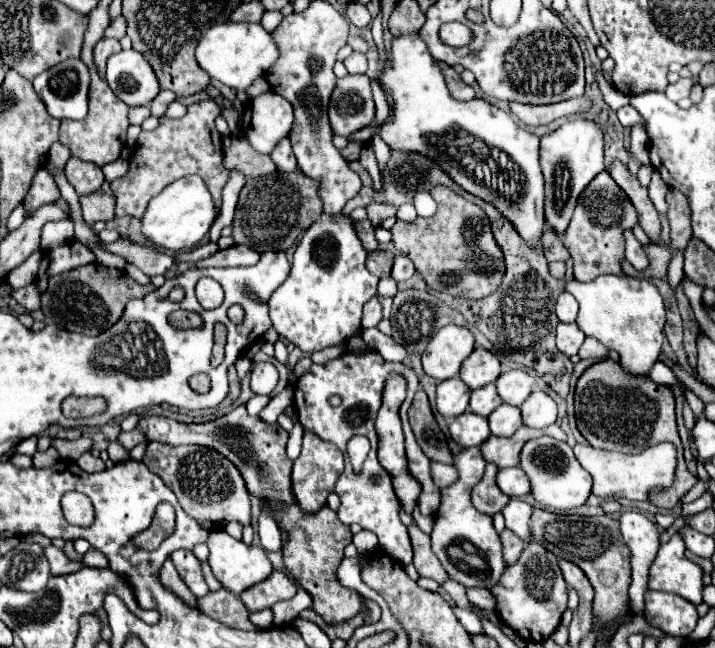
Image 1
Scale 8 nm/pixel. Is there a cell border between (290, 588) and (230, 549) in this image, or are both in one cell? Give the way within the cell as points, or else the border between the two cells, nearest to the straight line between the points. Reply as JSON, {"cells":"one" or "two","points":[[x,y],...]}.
{"cells":"two","points":[[240,596],[246,589],[252,587],[252,585],[257,585],[258,583],[265,581],[272,574],[273,570]]}

